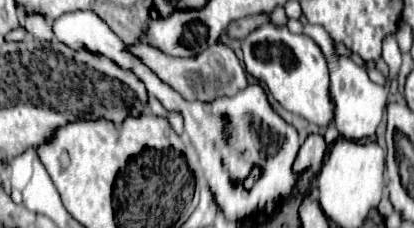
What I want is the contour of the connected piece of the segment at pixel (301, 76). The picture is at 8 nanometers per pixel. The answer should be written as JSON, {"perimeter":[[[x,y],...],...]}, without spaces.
{"perimeter":[[[263,24],[243,40],[241,48],[247,74],[263,84],[285,110],[299,114],[319,126],[331,124],[333,106],[327,96],[329,72],[315,40],[305,34],[293,34],[287,30],[287,26]]]}

